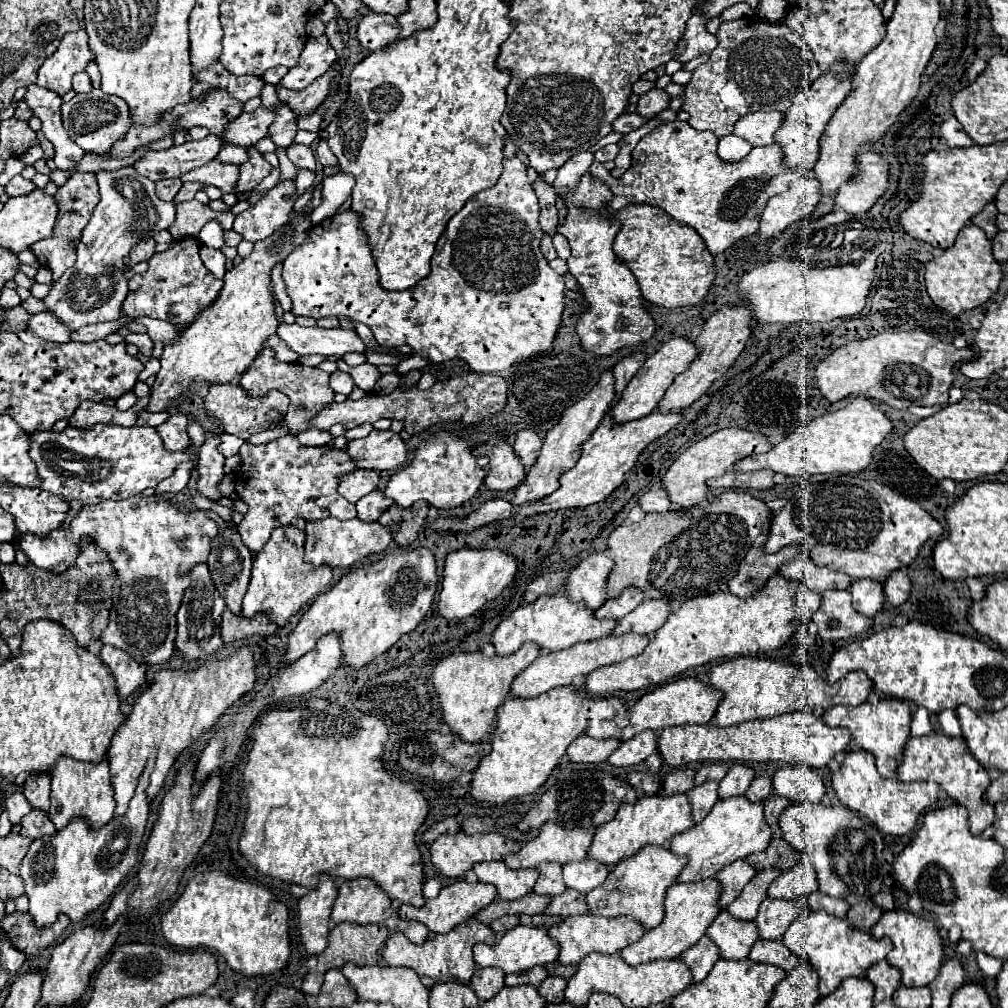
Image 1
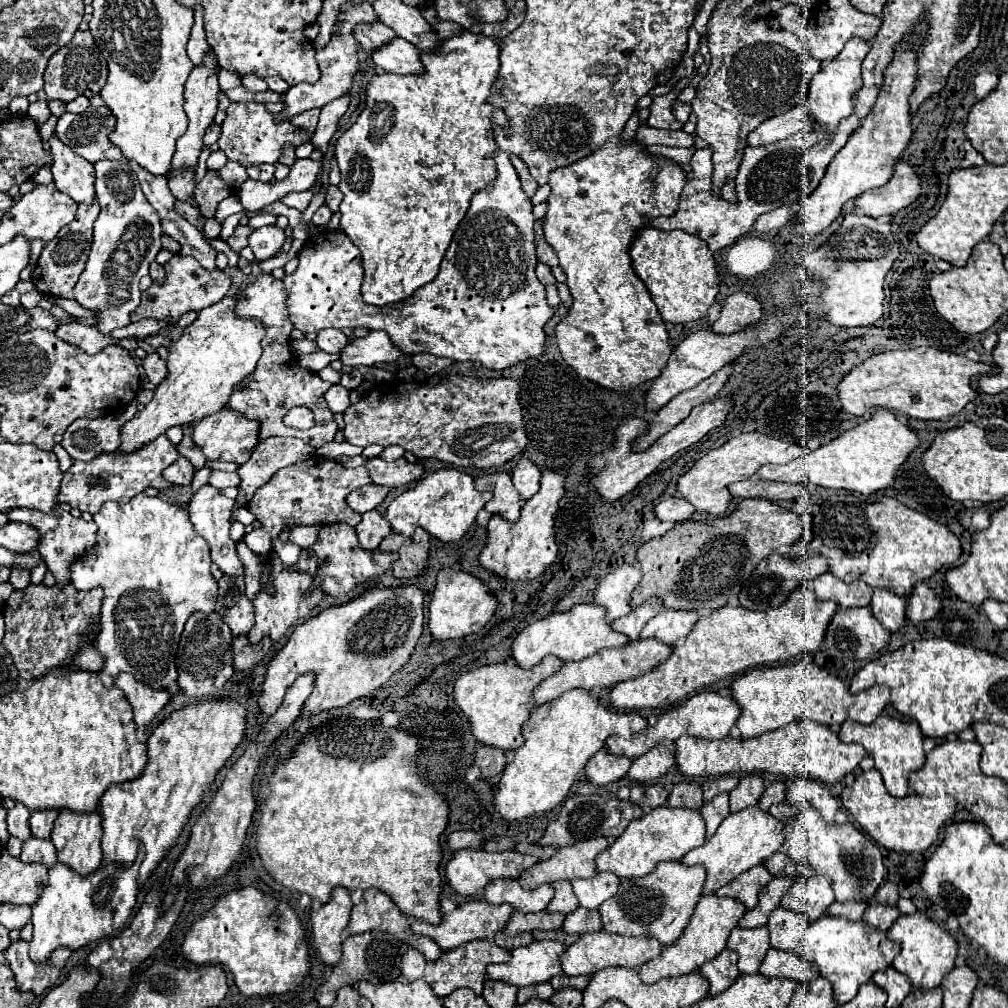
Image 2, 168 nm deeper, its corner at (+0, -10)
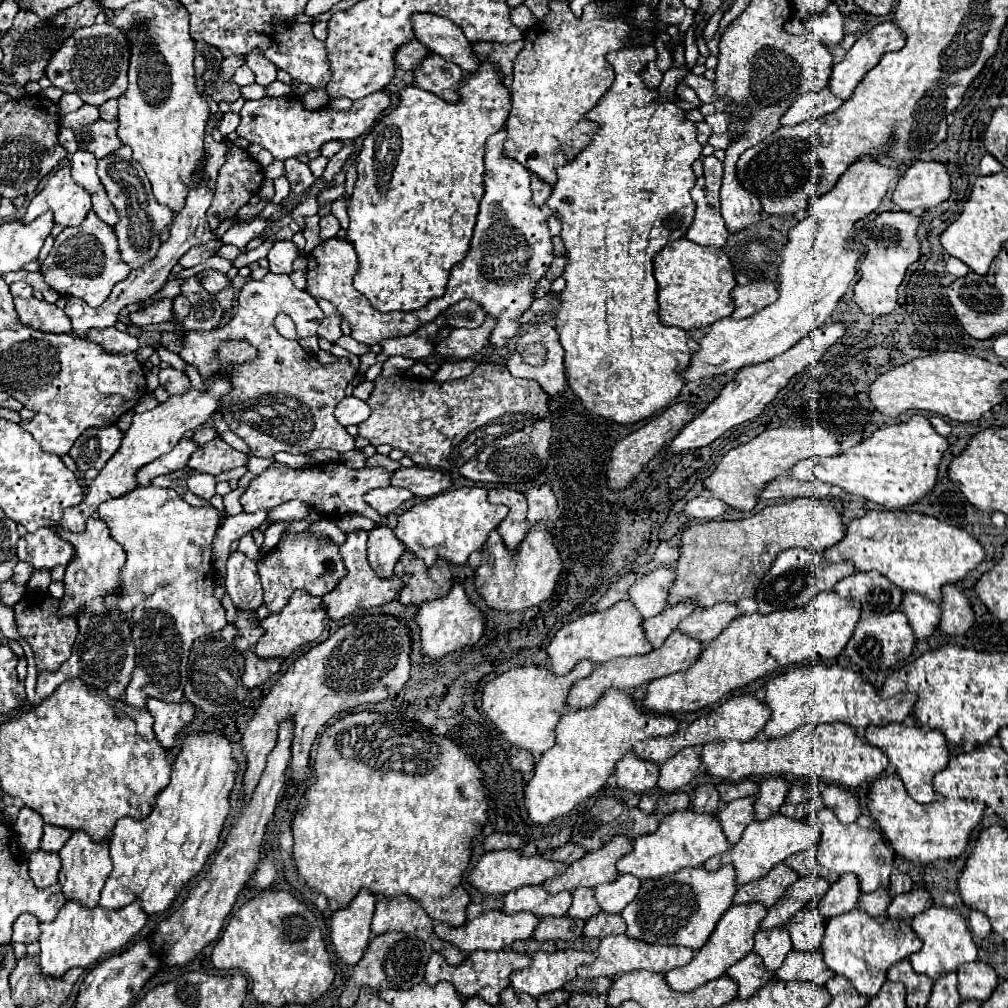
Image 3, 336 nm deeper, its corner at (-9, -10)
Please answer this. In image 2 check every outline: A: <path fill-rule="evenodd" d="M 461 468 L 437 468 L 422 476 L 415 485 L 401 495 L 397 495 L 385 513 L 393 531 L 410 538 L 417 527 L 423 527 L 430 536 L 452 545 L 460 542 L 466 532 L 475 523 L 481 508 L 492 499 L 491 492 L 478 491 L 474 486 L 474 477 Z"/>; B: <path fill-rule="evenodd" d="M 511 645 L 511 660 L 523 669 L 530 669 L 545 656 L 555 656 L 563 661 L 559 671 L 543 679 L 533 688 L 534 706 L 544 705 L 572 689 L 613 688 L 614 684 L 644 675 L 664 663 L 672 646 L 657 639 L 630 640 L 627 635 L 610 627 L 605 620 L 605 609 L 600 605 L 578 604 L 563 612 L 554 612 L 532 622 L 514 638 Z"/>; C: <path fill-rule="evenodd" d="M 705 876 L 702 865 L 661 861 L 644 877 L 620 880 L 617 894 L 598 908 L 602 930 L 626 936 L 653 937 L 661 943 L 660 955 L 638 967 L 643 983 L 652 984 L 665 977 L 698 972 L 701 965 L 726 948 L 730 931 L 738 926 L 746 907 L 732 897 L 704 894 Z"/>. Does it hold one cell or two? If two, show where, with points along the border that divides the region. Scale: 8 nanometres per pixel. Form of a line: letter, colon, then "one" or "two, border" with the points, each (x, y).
A: one
B: two, border (630, 641), (621, 646), (601, 648), (579, 660), (563, 662)
C: two, border (703, 893), (694, 904), (692, 913), (681, 934), (668, 945), (662, 946)

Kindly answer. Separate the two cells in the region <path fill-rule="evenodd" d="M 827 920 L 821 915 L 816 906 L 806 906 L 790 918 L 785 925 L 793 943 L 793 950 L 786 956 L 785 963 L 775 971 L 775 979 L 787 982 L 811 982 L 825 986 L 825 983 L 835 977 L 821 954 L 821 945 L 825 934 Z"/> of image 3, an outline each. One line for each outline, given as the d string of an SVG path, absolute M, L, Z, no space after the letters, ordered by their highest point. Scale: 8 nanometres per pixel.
M806 906L785 925L793 943L793 950L821 952L827 920L816 906Z
M792 950L786 956L785 963L775 971L775 979L787 982L811 982L825 986L825 983L835 977L829 969L821 952L805 952Z

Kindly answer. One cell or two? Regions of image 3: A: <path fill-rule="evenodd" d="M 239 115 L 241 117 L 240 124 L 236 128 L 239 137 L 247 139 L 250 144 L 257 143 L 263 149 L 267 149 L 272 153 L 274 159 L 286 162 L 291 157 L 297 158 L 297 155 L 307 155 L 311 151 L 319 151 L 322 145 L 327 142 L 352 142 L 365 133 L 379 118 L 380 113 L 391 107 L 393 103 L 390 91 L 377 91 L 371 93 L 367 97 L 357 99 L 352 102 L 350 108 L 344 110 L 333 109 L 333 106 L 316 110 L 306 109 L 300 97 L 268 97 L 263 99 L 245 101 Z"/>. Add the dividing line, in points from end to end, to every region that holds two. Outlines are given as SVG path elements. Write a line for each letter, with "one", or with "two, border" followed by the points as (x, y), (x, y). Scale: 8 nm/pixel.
A: one

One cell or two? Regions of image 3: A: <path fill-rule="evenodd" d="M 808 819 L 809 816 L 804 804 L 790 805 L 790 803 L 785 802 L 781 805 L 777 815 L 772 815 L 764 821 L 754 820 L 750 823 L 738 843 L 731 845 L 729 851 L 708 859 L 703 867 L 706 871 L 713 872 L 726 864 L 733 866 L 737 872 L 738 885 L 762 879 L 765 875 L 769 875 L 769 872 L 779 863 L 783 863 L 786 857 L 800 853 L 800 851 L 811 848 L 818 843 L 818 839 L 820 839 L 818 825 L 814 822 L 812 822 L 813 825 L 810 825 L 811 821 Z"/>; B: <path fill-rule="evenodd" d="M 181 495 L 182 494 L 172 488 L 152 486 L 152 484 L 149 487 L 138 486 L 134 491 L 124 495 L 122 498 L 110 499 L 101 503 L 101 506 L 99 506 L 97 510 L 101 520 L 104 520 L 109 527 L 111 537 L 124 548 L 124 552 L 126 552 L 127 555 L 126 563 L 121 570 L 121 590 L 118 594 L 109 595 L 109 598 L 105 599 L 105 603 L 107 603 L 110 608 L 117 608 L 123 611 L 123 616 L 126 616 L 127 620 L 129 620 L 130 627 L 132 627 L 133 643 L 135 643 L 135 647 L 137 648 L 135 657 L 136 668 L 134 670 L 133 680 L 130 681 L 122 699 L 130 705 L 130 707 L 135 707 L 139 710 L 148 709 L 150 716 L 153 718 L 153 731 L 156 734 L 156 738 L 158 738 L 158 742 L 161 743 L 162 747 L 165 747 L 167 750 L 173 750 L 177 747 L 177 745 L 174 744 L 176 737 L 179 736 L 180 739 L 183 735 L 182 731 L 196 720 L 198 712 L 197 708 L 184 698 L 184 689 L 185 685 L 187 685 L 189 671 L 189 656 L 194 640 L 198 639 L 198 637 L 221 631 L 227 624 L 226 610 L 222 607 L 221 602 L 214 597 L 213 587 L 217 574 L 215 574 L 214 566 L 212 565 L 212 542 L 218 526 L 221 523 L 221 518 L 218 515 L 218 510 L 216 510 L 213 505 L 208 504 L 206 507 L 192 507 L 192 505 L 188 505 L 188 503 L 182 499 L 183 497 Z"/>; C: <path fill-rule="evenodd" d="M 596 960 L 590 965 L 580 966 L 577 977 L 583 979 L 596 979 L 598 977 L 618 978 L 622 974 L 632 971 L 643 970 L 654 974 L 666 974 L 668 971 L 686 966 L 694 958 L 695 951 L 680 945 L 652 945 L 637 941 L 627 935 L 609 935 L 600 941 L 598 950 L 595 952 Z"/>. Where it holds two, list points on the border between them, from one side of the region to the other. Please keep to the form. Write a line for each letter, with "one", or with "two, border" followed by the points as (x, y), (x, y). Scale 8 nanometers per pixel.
A: two, border (779, 812), (790, 818), (807, 820)
B: two, border (184, 700), (165, 702), (151, 697), (146, 702), (147, 707)
C: one

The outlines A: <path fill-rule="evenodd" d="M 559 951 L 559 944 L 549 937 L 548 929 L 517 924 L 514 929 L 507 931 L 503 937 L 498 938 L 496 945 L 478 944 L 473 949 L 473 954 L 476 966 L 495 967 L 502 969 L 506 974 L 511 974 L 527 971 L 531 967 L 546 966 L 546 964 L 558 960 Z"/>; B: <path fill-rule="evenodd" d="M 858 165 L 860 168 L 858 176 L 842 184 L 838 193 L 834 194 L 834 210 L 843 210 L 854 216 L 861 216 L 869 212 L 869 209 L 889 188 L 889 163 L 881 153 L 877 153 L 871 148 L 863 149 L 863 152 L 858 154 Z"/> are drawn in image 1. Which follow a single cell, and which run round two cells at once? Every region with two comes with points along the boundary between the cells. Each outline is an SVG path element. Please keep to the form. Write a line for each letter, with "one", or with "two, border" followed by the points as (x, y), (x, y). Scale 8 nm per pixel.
A: one
B: one

